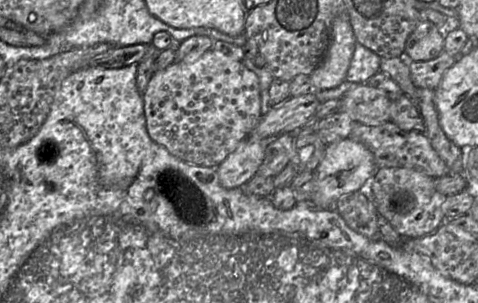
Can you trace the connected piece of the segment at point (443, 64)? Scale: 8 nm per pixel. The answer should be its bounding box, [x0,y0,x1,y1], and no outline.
[408,50,459,90]

